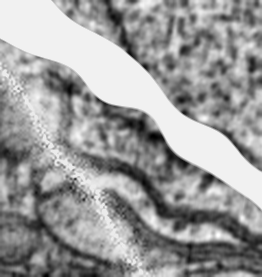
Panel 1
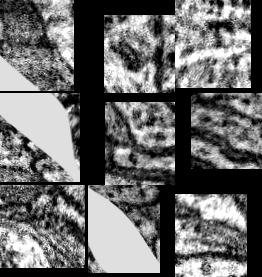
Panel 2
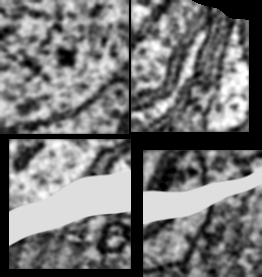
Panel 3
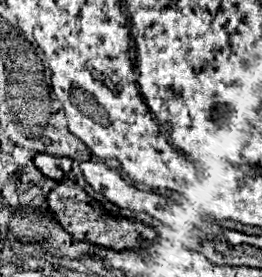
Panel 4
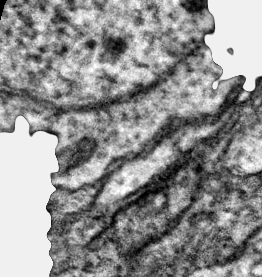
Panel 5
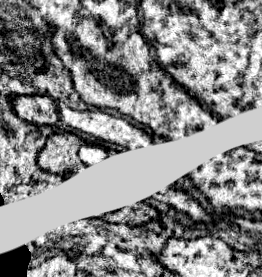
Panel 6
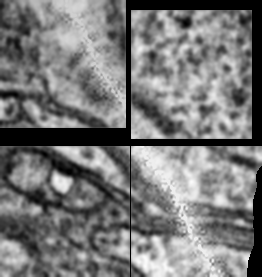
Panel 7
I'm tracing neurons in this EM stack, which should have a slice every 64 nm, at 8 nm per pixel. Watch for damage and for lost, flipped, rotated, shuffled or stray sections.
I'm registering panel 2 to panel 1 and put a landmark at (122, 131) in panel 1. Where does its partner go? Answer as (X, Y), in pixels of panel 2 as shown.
(168, 118)

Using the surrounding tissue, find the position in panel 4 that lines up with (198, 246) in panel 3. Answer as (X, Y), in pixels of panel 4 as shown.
(88, 246)

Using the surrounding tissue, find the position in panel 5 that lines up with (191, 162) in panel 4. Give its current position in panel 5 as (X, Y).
(145, 94)

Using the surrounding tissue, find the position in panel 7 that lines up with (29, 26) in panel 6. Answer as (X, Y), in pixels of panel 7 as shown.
(6, 19)

